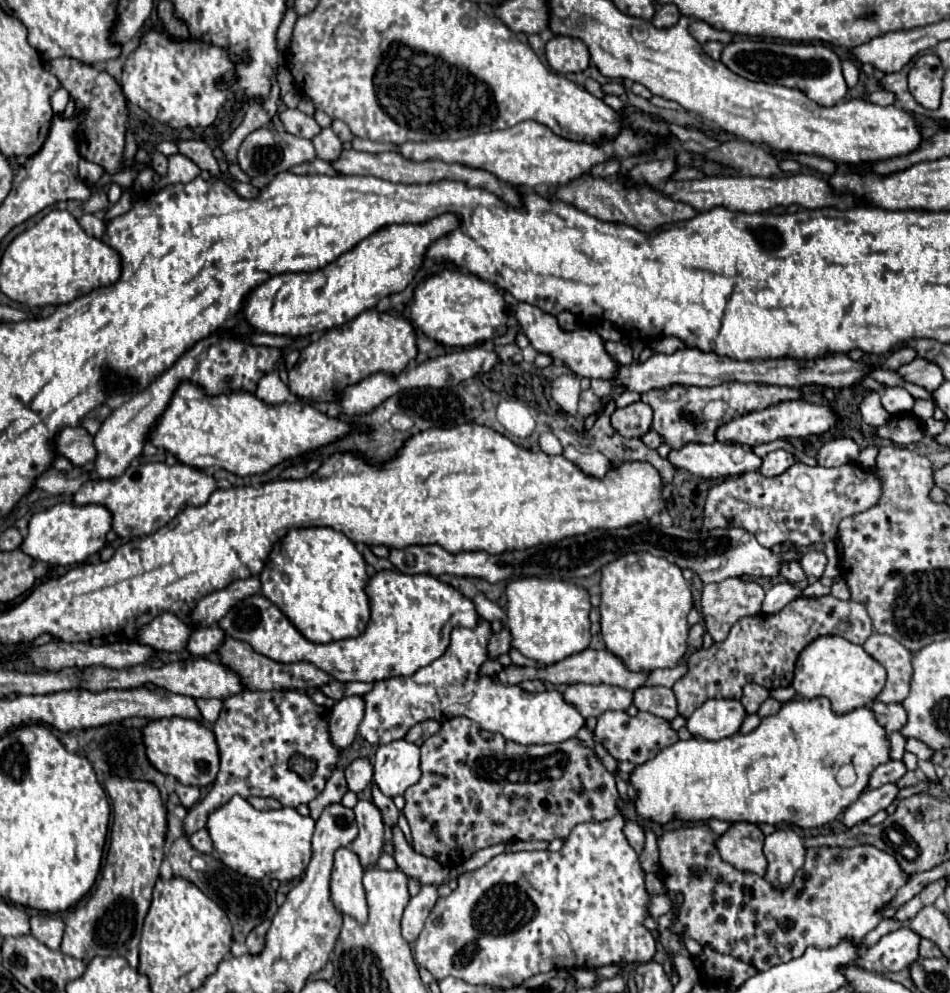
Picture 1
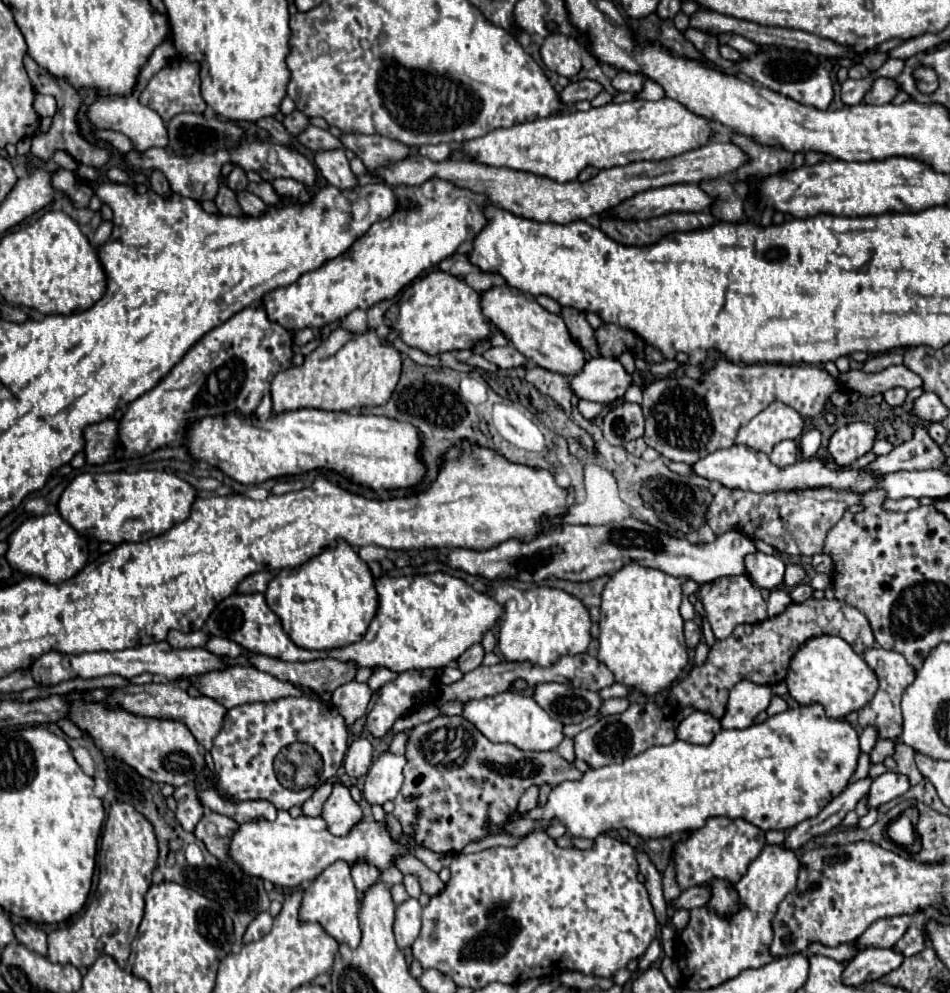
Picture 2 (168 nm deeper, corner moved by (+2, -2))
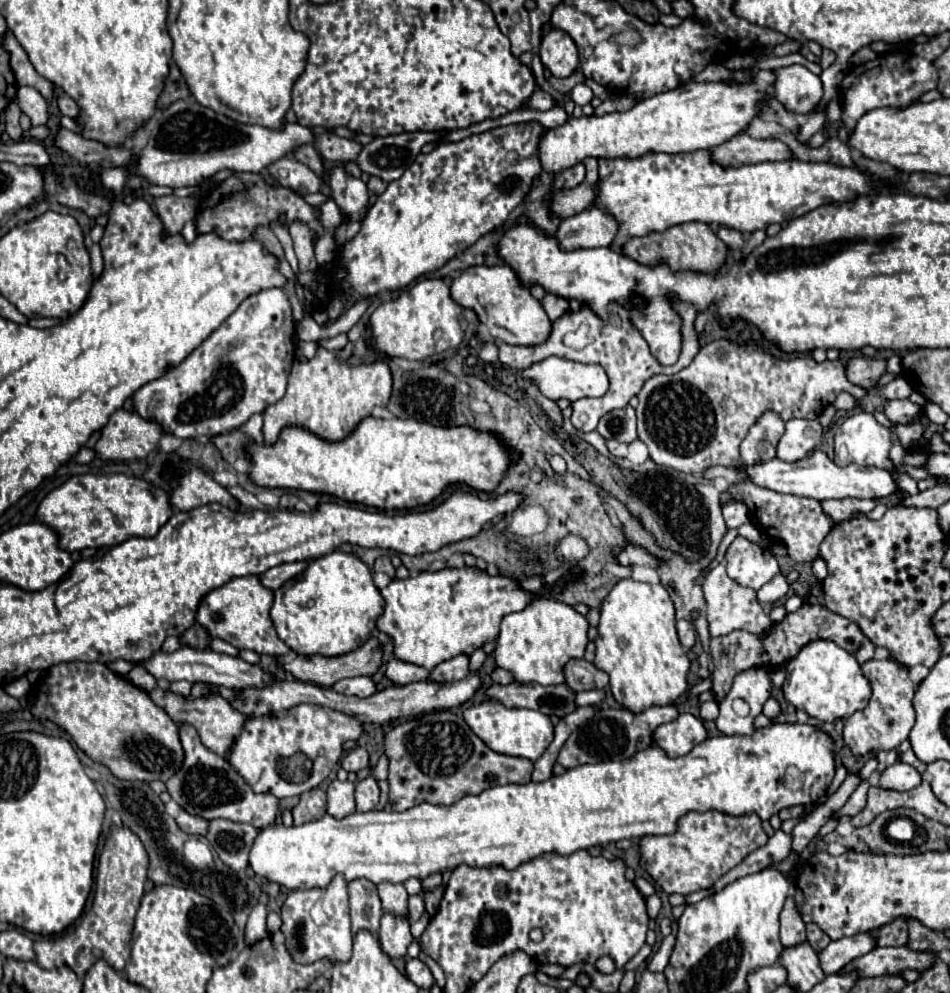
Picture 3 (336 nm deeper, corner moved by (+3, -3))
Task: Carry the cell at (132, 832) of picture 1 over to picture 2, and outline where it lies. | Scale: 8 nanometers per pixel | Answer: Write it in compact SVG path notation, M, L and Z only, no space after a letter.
M113 802L105 832L99 850L99 884L97 892L81 914L71 918L65 924L59 924L55 930L49 932L49 954L51 962L59 964L73 964L77 968L89 968L99 956L107 954L115 958L115 962L125 968L131 942L137 936L137 928L143 918L145 908L145 894L151 886L151 876L157 866L157 838L153 832L153 824L141 816L131 804Z

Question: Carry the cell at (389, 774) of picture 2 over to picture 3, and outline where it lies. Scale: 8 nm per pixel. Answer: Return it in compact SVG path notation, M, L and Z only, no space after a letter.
M366 777L356 785L356 813L366 813L372 811L378 805L378 795L380 789L376 785L374 777Z

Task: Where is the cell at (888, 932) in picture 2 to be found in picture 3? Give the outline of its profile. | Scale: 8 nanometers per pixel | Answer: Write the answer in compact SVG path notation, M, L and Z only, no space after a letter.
M858 933L852 937L844 937L840 941L830 941L826 949L820 951L820 967L826 975L840 971L846 963L856 957L866 955L876 947L876 941L870 933Z

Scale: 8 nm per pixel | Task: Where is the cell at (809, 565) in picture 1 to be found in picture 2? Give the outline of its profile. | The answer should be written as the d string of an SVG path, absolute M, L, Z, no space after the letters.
M789 564L787 570L785 570L785 580L783 580L783 584L789 586L789 588L793 588L793 586L797 586L803 578L805 578L805 568L803 568L801 564Z

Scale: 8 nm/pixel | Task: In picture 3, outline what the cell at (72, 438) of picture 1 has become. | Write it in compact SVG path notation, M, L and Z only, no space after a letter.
M118 409L102 429L96 451L104 459L144 459L158 447L162 435L160 423Z

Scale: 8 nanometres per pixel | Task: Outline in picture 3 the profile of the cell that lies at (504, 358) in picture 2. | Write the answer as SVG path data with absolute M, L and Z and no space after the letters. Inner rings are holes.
M632 297L630 301L630 307L626 305L620 305L620 303L612 303L608 305L608 315L606 317L600 317L586 301L580 303L580 309L578 311L568 311L564 313L564 317L558 317L556 321L552 321L552 331L548 335L548 341L540 343L540 345L534 345L534 347L524 347L524 345L508 345L508 343L502 343L498 341L498 351L500 351L500 363L504 365L510 365L514 369L524 369L528 365L532 365L534 361L542 361L546 357L564 357L564 359L570 359L570 361L578 361L578 363L588 363L588 365L600 365L606 373L608 373L608 393L604 393L604 397L586 397L586 399L580 399L580 401L574 401L572 403L572 425L578 429L578 431L594 431L600 417L606 415L608 411L612 409L618 409L618 407L624 407L628 405L628 401L638 395L638 391L642 389L644 381L648 381L650 377L658 375L658 373L664 373L664 375L672 375L672 373L678 373L680 369L688 367L690 361L694 359L694 355L698 353L700 345L698 345L698 331L694 329L694 321L696 321L696 309L692 309L692 305L684 305L684 301L676 301L676 313L680 313L680 319L682 319L682 351L680 351L680 357L674 365L670 367L664 367L656 361L656 357L652 357L650 349L648 349L648 343L644 341L644 337L640 335L640 331L636 329L636 325L632 323L632 317L640 317L640 313L644 311L644 299L642 297ZM586 323L590 327L588 335L590 335L590 343L584 347L584 349L572 349L572 347L566 347L564 345L564 335L580 329L580 325Z

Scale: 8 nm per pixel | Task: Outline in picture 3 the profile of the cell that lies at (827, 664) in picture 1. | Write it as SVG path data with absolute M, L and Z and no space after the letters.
M820 639L808 643L796 657L792 657L792 661L786 663L786 671L786 701L820 721L836 721L842 717L850 717L852 713L864 709L872 695L868 679L862 675L858 661L832 641Z

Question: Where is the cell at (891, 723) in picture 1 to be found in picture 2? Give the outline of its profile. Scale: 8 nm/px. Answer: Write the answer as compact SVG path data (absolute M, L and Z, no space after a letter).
M865 726L861 730L861 752L871 752L879 740L877 726Z

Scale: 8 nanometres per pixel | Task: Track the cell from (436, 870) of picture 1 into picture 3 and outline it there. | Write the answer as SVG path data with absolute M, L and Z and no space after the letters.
M412 895L410 897L410 921L418 921L420 915L424 913L424 901L420 895Z

